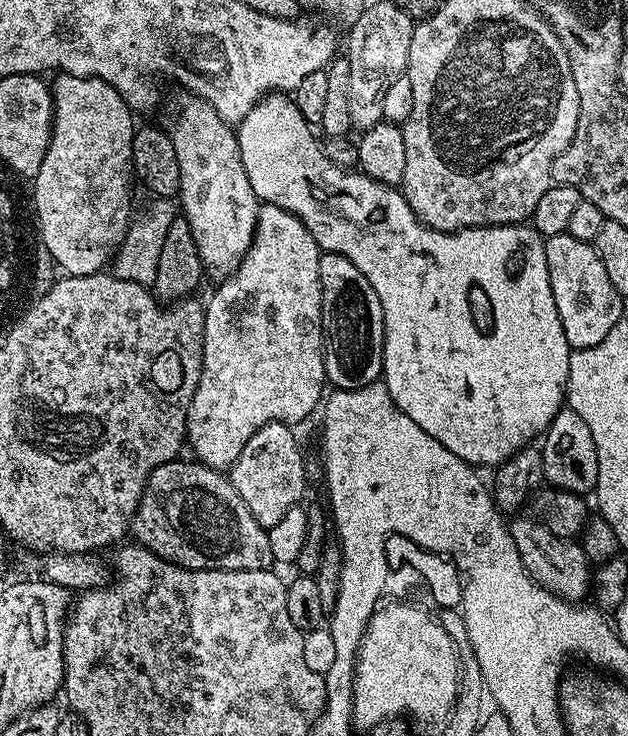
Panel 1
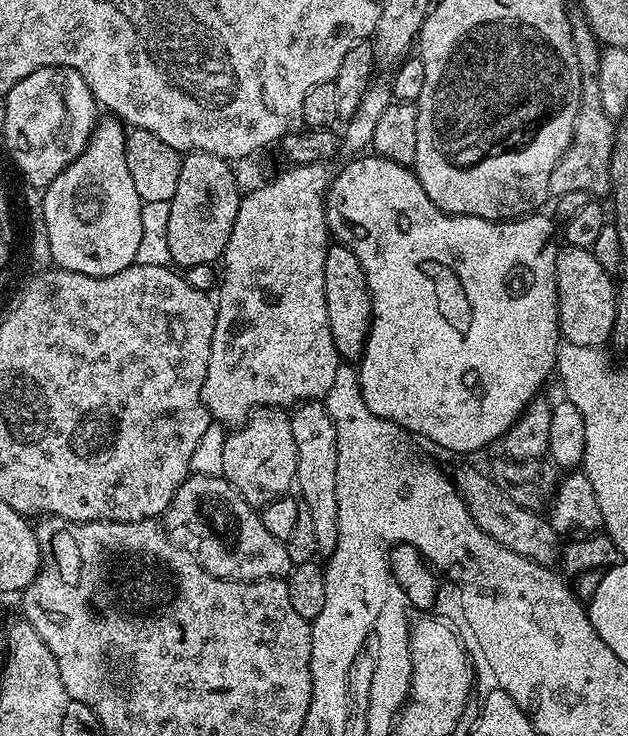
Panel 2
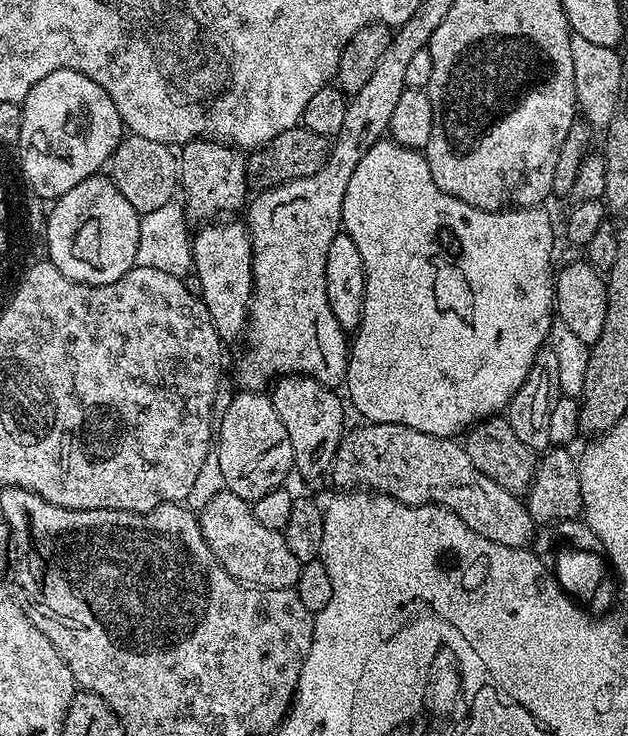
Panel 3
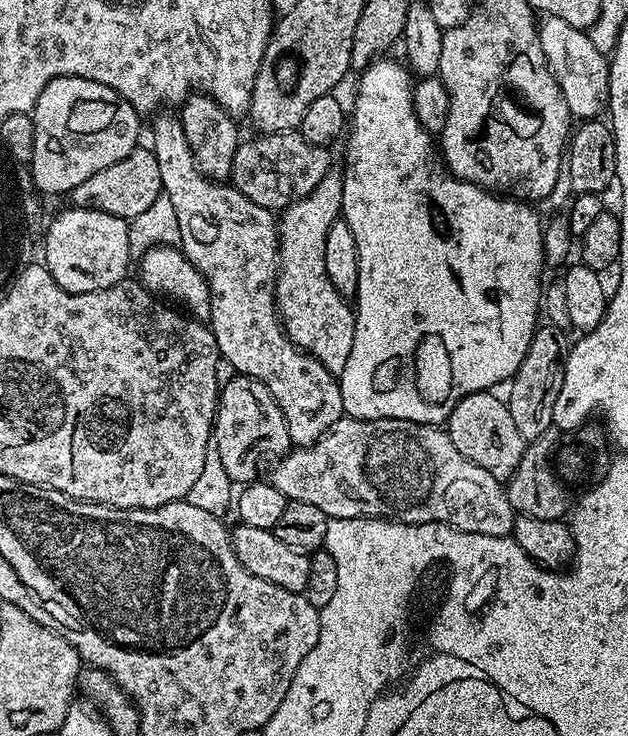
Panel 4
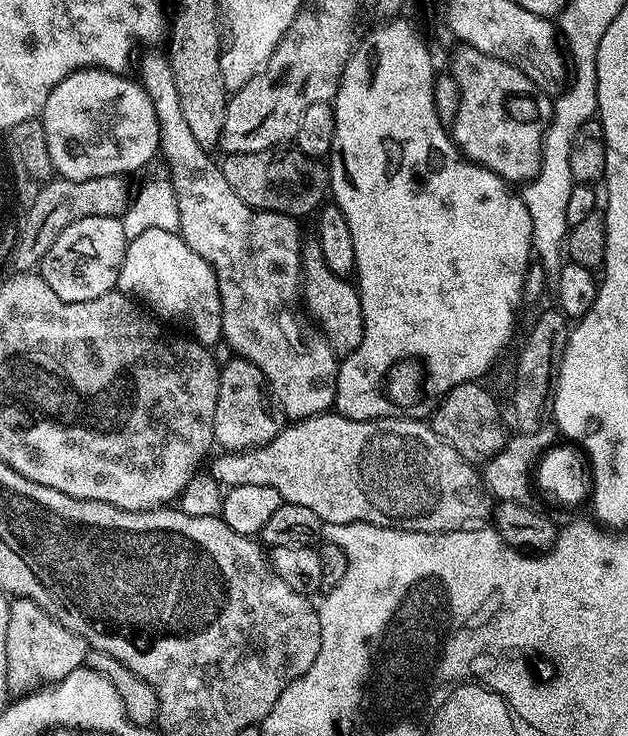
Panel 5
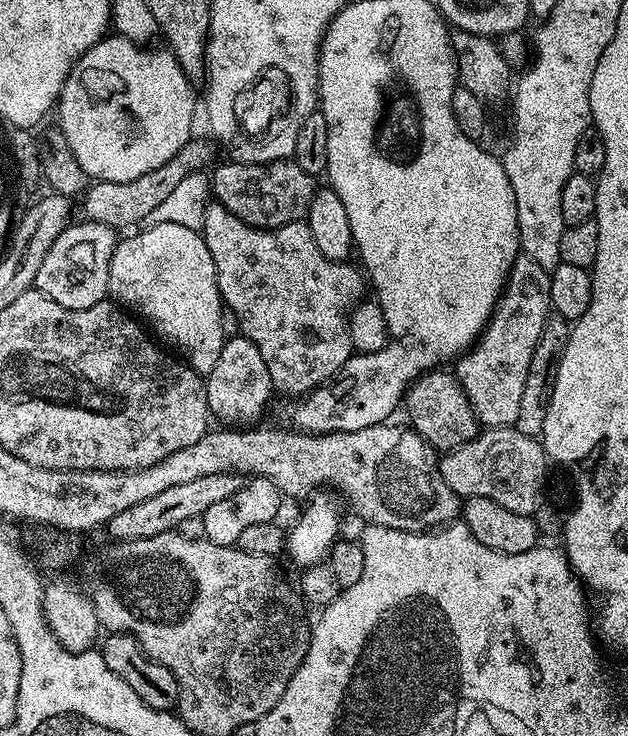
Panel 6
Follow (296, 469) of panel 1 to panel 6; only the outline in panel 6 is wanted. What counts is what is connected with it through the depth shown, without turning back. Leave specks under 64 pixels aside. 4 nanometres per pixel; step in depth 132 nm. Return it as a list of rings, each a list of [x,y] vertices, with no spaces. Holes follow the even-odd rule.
[[[242,334],[229,335],[222,346],[222,354],[214,370],[206,373],[206,398],[208,410],[228,426],[252,426],[268,408],[268,403],[274,397],[270,370],[266,370],[266,361],[262,359],[262,350],[250,342]]]

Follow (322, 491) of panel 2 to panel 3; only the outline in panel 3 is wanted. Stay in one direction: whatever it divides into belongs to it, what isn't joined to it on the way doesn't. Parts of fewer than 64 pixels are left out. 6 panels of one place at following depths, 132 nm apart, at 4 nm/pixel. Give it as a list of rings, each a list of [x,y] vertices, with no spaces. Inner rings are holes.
[[[280,376],[271,385],[270,395],[286,434],[290,434],[292,462],[295,471],[304,480],[320,480],[329,475],[336,451],[346,435],[344,428],[344,404],[339,391],[320,384],[313,376]],[[340,396],[341,400],[340,401]],[[344,403],[344,404],[343,404]]]

